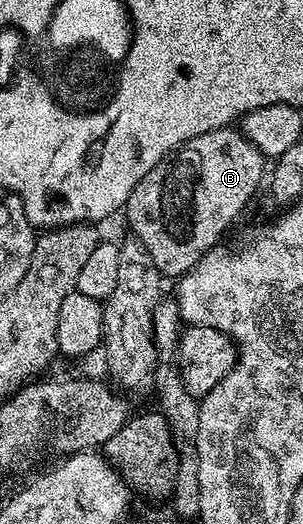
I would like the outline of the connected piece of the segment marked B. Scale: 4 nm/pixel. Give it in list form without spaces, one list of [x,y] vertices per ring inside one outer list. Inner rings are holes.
[[[224,128],[222,130],[214,130],[213,132],[205,132],[201,136],[197,136],[193,140],[183,143],[178,150],[167,155],[155,165],[154,168],[144,178],[139,181],[137,188],[133,188],[133,192],[129,196],[125,207],[125,215],[127,214],[127,222],[131,225],[130,233],[134,237],[138,238],[141,244],[145,244],[145,248],[149,252],[149,256],[153,256],[153,264],[157,264],[160,275],[166,276],[167,274],[172,280],[178,280],[187,274],[191,269],[198,264],[206,254],[220,243],[223,233],[230,228],[235,222],[235,217],[246,208],[251,202],[251,197],[259,190],[259,185],[264,185],[265,182],[265,170],[263,174],[263,165],[265,165],[265,159],[263,153],[254,146],[254,144],[245,137],[238,129]]]

